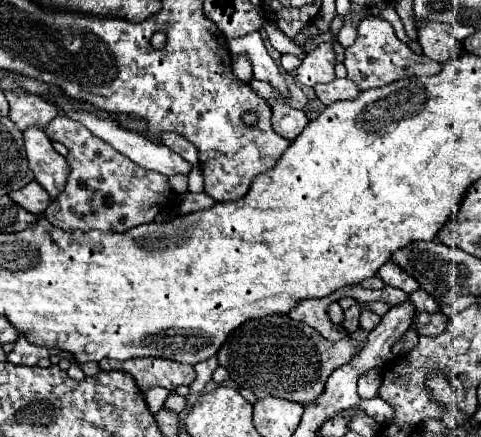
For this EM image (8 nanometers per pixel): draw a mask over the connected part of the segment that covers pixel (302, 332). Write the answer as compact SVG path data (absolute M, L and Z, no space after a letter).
M265 316L237 328L219 350L217 362L229 370L231 380L241 388L253 390L257 398L275 396L307 404L323 394L329 374L347 364L355 354L357 350L351 338L329 342L311 326L295 322L289 316Z

